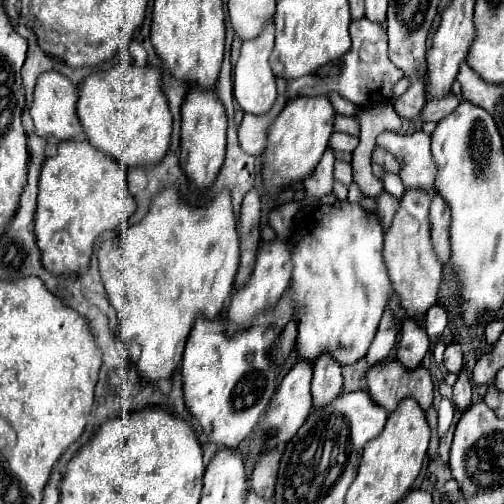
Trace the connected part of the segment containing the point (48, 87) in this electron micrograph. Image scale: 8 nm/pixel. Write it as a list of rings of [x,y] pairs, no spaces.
[[[48,71],[40,75],[36,89],[34,89],[34,103],[30,107],[30,119],[34,125],[34,133],[40,135],[42,139],[48,139],[48,137],[54,137],[58,141],[78,139],[82,135],[82,125],[76,115],[76,101],[78,101],[76,85],[66,75],[58,71]]]

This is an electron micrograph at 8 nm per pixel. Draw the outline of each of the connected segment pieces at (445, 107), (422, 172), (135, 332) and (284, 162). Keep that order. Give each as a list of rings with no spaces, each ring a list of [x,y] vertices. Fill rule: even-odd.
[[[450,95],[450,97],[442,97],[442,99],[432,99],[424,105],[422,113],[420,113],[420,119],[426,123],[426,121],[434,121],[438,123],[440,119],[444,119],[446,115],[450,115],[454,109],[458,107],[458,97]]]
[[[416,131],[412,135],[402,133],[380,133],[378,147],[390,149],[400,161],[400,177],[406,189],[430,189],[434,181],[434,161],[430,155],[430,135]]]
[[[174,187],[164,189],[152,199],[150,211],[138,225],[124,231],[122,237],[102,243],[98,261],[106,293],[118,315],[120,339],[126,343],[139,375],[149,382],[170,379],[182,361],[184,343],[196,317],[216,319],[234,289],[234,275],[240,265],[240,241],[228,191],[218,193],[206,207],[190,207]]]
[[[326,95],[320,97],[296,97],[286,103],[282,113],[272,121],[268,129],[268,143],[262,153],[262,179],[268,195],[278,195],[290,189],[292,183],[306,179],[318,165],[322,153],[328,147],[334,125],[334,107]]]

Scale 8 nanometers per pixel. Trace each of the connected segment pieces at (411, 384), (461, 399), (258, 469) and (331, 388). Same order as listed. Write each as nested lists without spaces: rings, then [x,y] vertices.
[[[392,359],[390,363],[382,361],[370,367],[366,379],[368,393],[388,413],[396,411],[398,403],[406,397],[414,397],[424,411],[432,405],[434,385],[430,373],[424,367],[408,371],[396,359]]]
[[[462,371],[458,375],[456,385],[452,387],[452,403],[460,411],[466,411],[466,407],[470,407],[470,403],[472,403],[472,383],[470,383],[470,377],[466,375],[466,371]]]
[[[272,449],[272,451],[264,453],[254,467],[254,473],[250,479],[250,489],[264,499],[272,499],[272,495],[274,495],[280,455],[282,455],[282,449]]]
[[[320,355],[312,369],[312,405],[326,407],[326,403],[332,403],[342,393],[342,367],[330,355]]]

